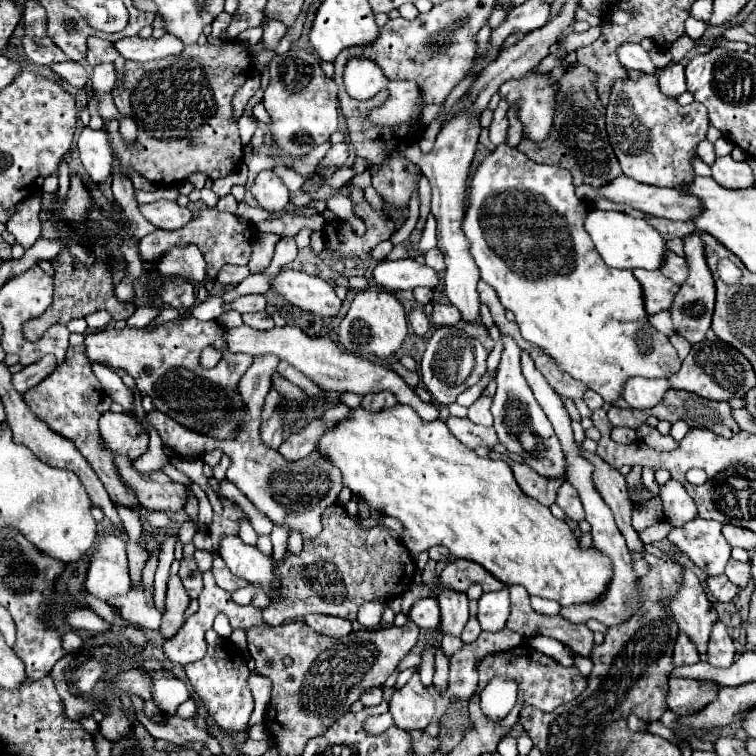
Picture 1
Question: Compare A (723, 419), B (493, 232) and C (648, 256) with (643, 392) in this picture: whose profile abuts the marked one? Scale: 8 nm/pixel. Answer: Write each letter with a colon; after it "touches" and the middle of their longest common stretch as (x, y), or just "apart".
A: touches (661, 398)
B: touches (641, 377)
C: apart

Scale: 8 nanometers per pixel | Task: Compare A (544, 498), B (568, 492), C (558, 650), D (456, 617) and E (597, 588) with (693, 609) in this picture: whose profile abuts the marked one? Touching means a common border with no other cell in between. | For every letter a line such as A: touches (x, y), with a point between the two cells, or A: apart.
A: apart
B: apart
C: apart
D: apart
E: apart

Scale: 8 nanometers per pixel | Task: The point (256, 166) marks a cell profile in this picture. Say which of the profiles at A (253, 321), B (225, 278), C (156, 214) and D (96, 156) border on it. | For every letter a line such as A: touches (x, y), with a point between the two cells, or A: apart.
A: apart
B: apart
C: apart
D: apart

